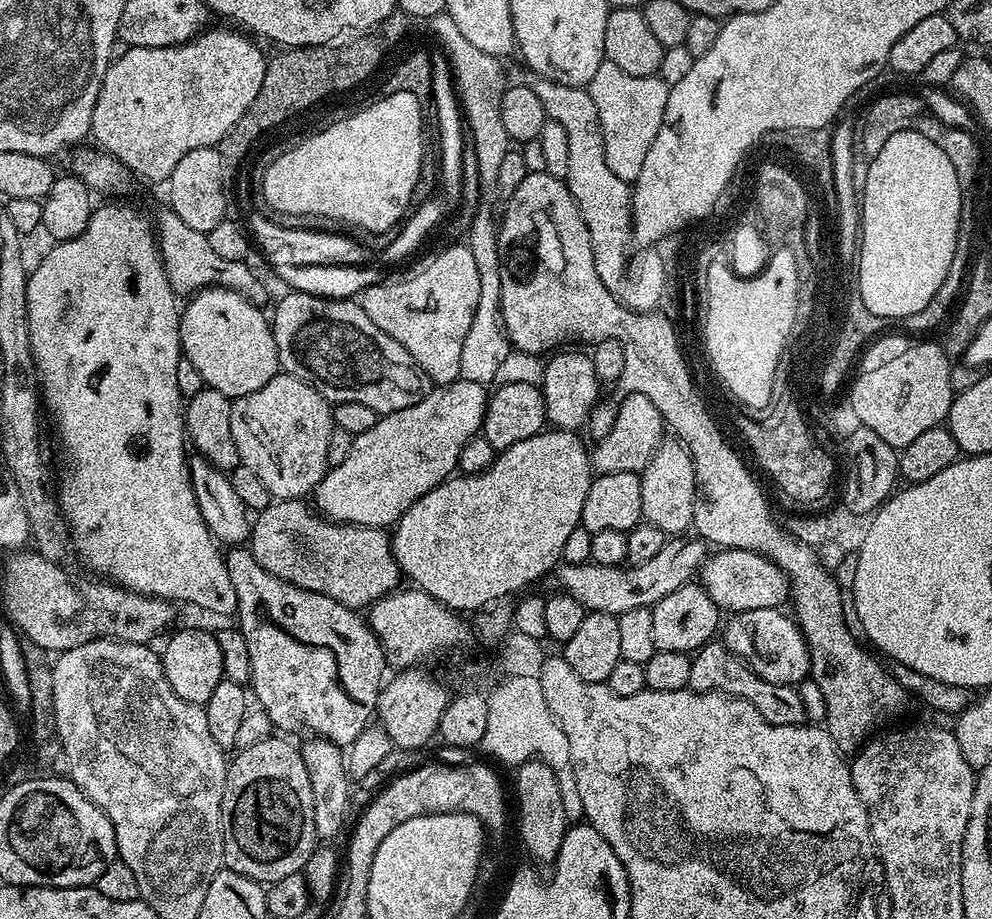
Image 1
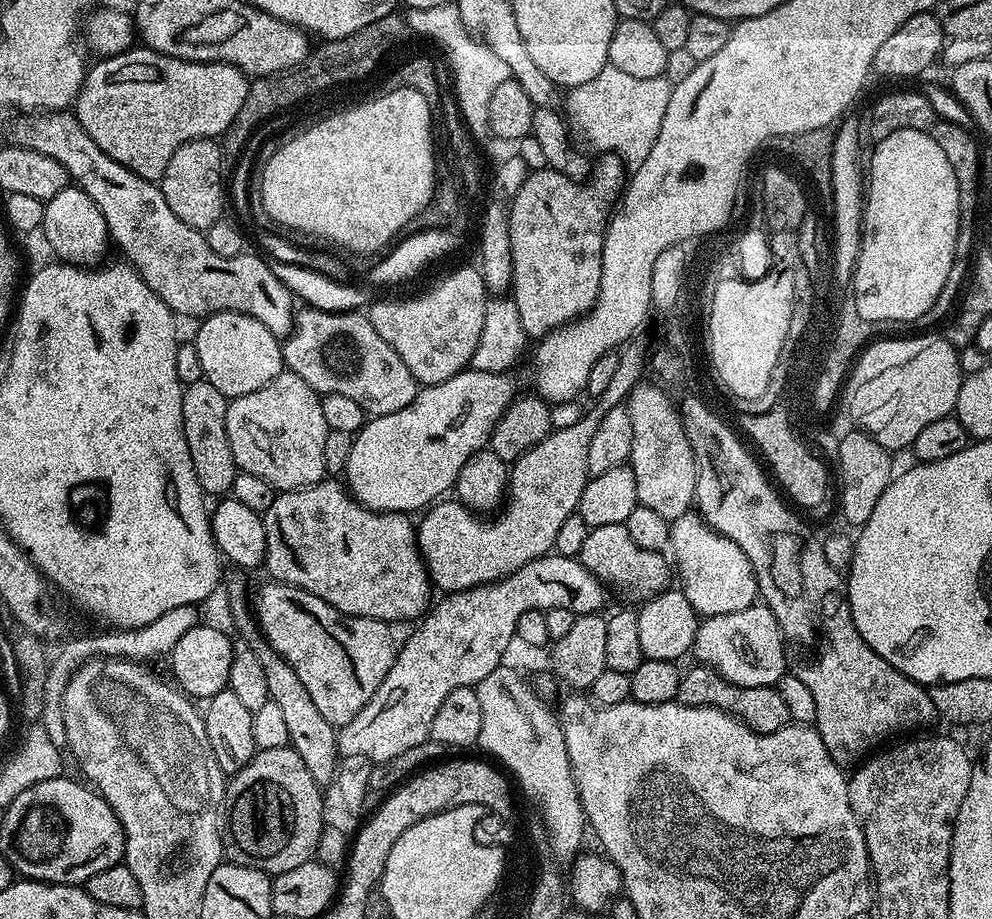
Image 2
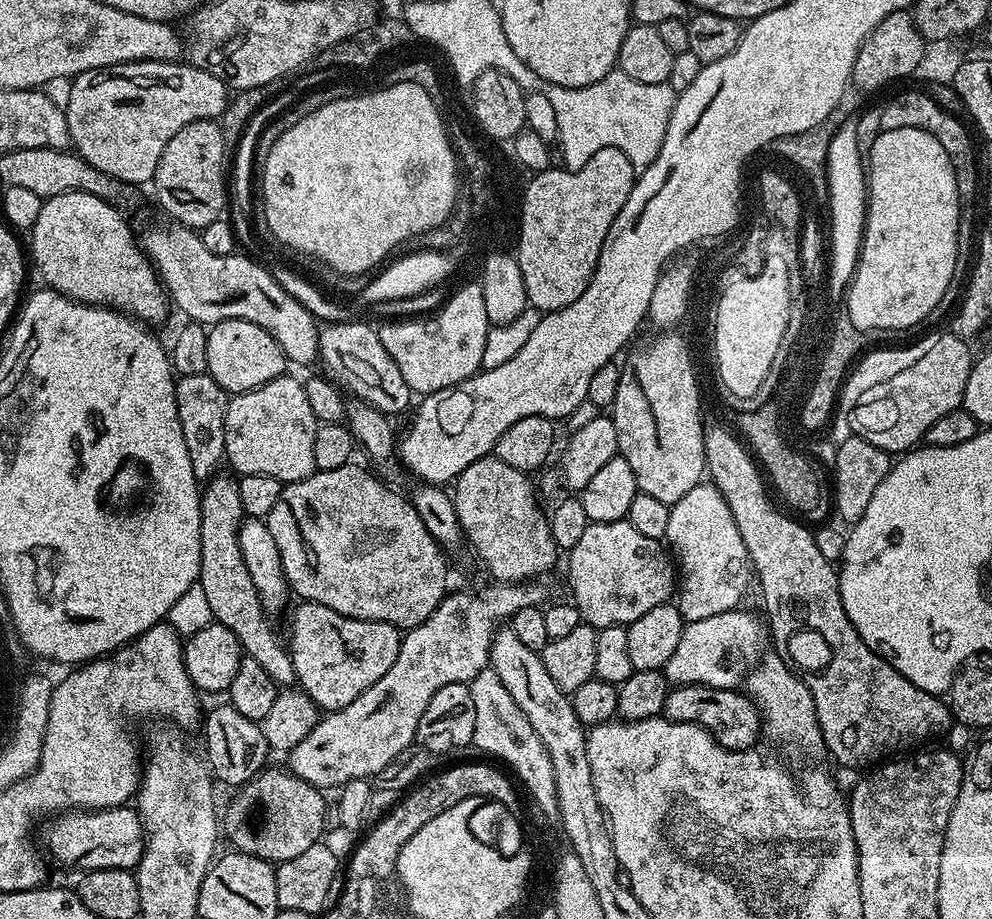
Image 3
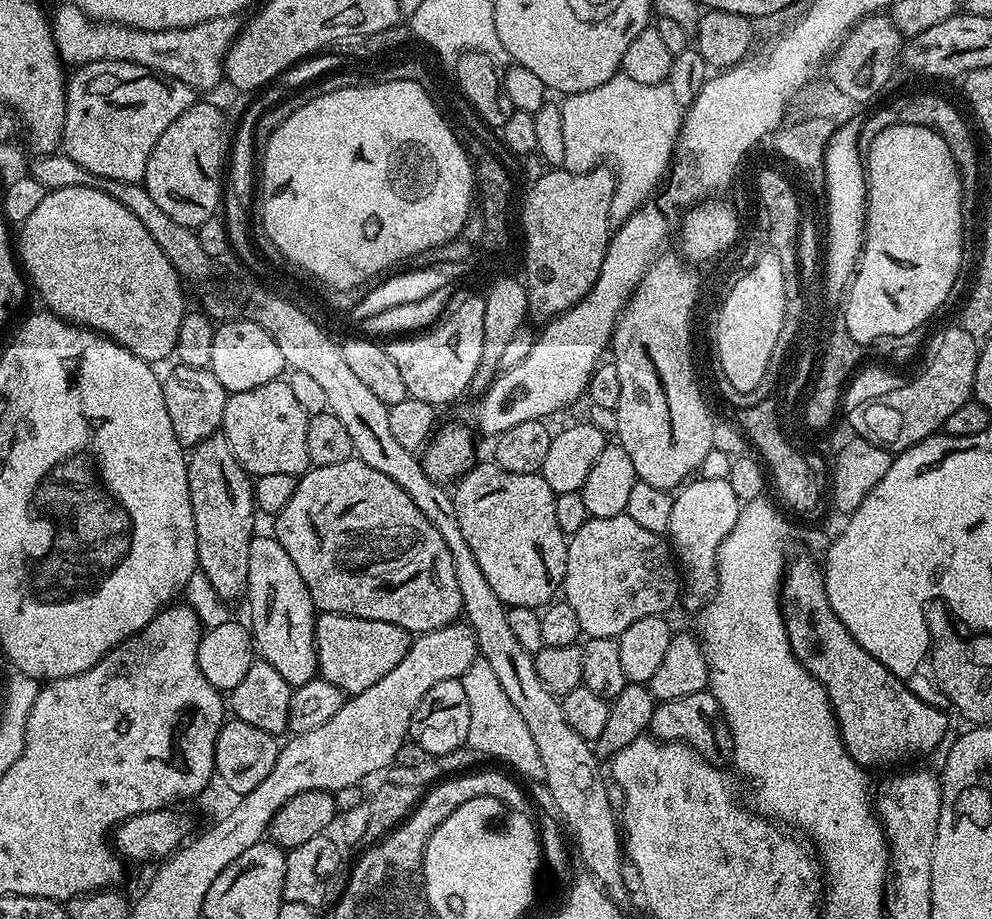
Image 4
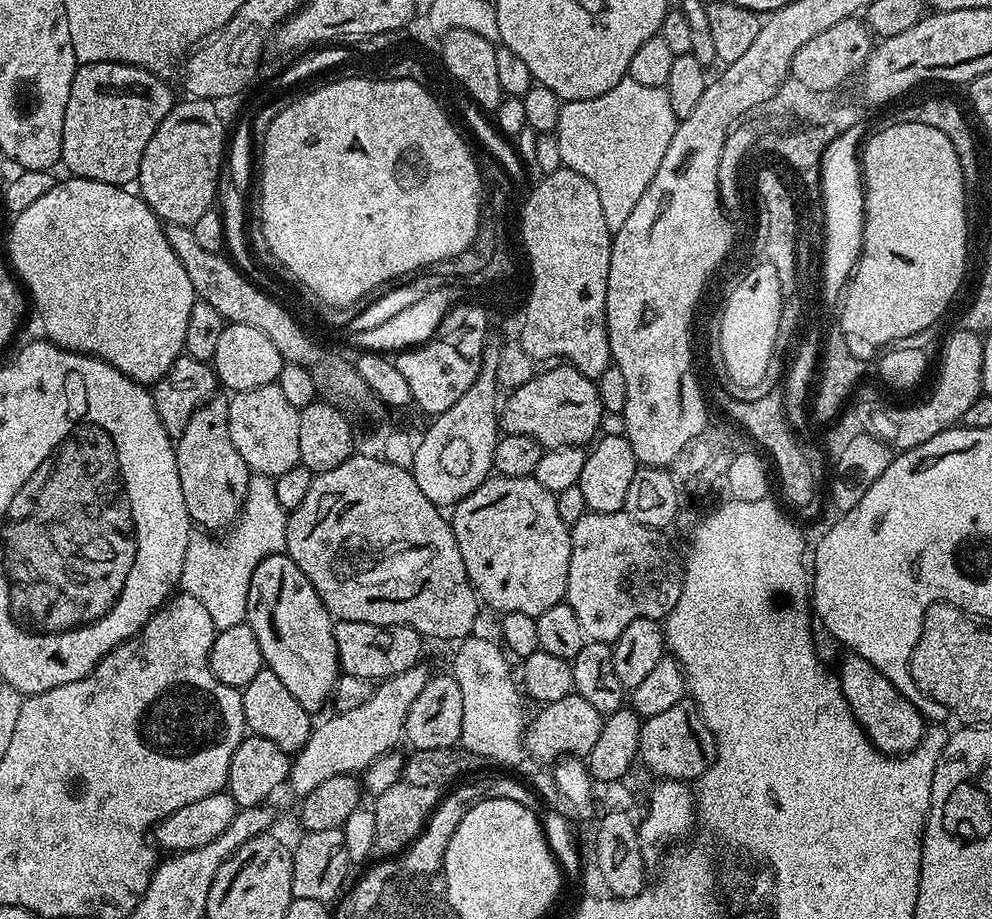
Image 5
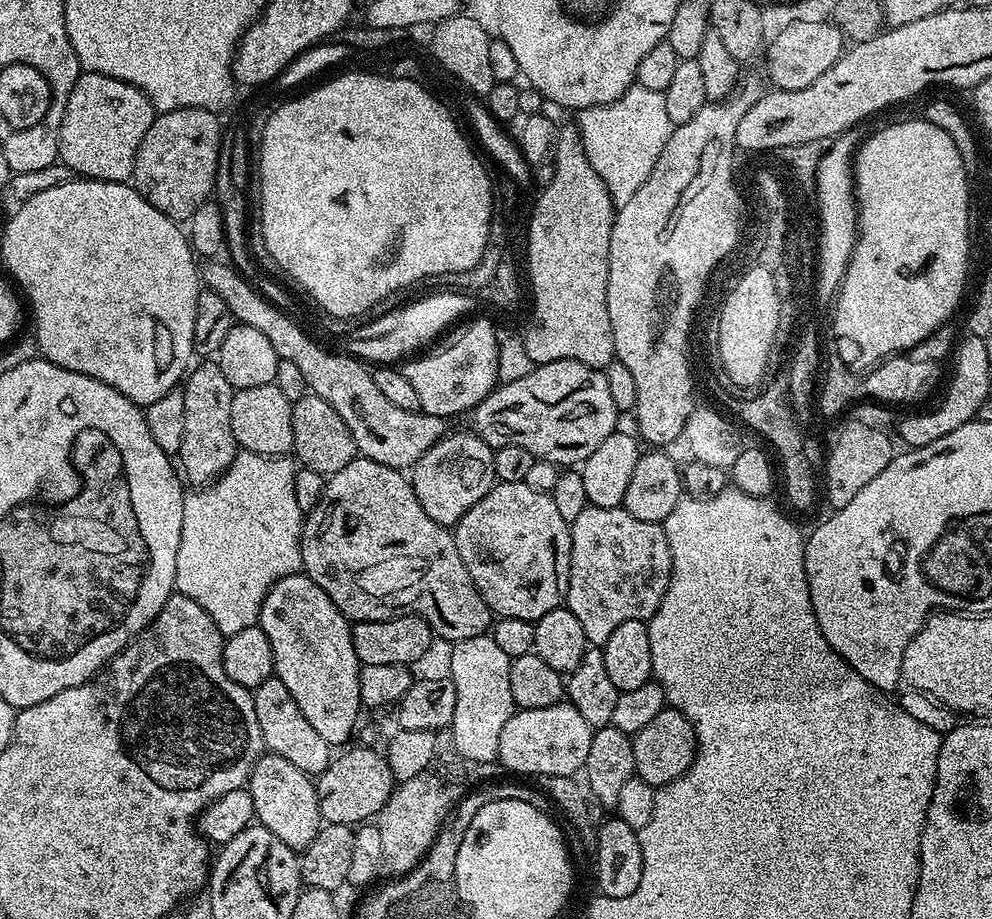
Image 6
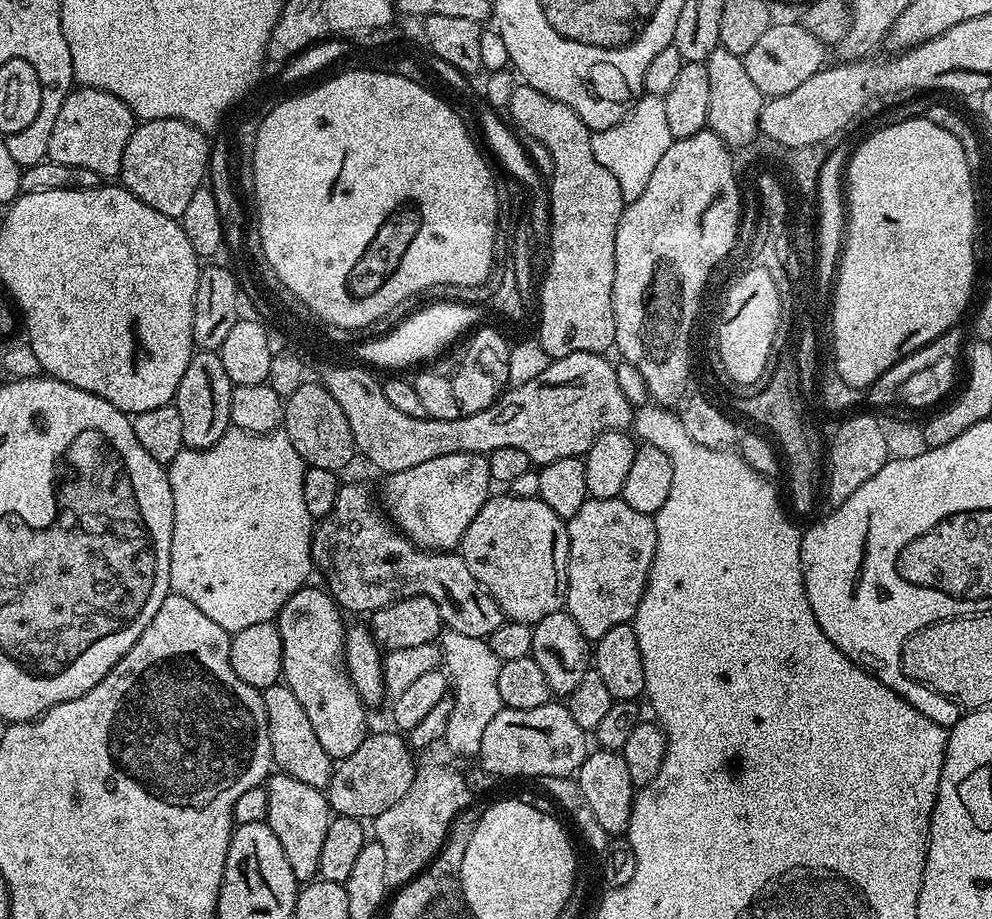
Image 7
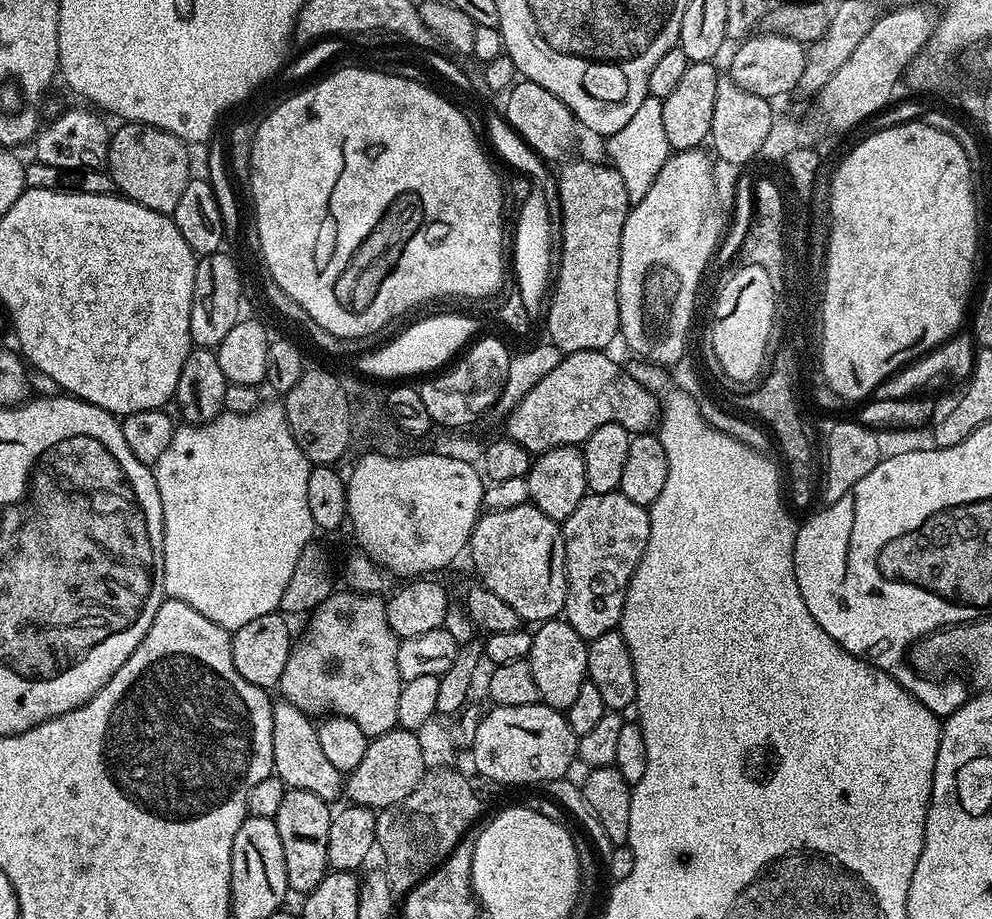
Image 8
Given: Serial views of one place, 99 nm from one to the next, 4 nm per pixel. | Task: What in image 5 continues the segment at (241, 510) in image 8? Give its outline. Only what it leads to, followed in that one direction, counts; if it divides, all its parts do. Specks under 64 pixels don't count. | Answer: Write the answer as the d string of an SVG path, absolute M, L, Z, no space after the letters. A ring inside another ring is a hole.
M253 475L248 482L248 493L244 499L244 508L240 511L240 519L227 533L228 541L223 544L220 538L208 534L193 534L188 540L179 587L206 606L210 618L214 618L216 629L245 623L250 578L258 562L276 552L284 552L287 525L288 512L282 502L278 502L275 479Z

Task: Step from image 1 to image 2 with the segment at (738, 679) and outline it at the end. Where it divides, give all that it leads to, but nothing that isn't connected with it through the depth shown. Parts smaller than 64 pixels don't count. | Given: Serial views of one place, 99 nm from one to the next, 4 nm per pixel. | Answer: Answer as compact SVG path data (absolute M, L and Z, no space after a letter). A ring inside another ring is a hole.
M695 666L680 677L678 694L675 701L686 706L706 706L720 708L731 716L737 716L746 726L750 726L758 734L774 734L774 730L784 728L793 723L790 706L786 706L786 698L782 698L779 687L743 688L718 674L707 666Z

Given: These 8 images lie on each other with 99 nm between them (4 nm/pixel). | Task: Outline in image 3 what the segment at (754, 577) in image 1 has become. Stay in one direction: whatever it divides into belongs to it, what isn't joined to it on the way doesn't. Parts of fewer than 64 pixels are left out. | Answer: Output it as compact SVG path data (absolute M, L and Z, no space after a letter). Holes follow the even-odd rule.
M711 482L698 483L685 497L672 504L668 512L670 519L665 541L677 571L676 605L685 623L733 611L746 592L748 580L750 584L750 561L737 523L721 492Z

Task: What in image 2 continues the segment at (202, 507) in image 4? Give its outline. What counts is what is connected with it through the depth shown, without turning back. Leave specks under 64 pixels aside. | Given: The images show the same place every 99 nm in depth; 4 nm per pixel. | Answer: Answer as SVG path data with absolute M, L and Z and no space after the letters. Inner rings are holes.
M232 580L228 584L228 608L232 611L232 620L241 632L243 639L252 647L254 654L258 654L258 663L266 674L266 690L268 699L272 700L282 710L282 718L286 721L288 744L296 751L298 758L306 762L306 770L310 770L310 778L321 786L331 785L336 779L338 767L338 753L336 751L337 729L314 706L314 698L306 691L306 686L298 679L298 674L290 664L282 659L277 652L268 645L267 640L260 635L258 625L250 611L250 600L244 597L244 584L240 580Z

